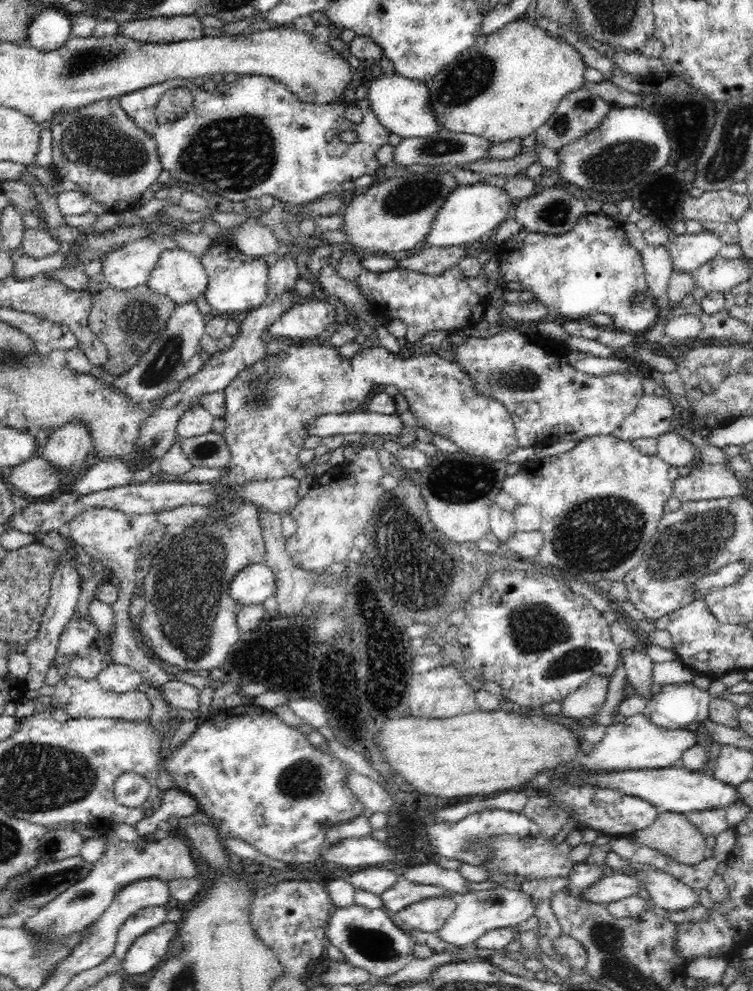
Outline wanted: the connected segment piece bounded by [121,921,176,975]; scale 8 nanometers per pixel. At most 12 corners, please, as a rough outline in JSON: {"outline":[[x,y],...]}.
{"outline":[[166,921],[135,938],[121,962],[140,975],[170,955],[176,923]]}

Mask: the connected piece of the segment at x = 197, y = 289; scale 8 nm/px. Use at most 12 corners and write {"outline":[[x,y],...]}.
{"outline":[[186,250],[161,254],[145,285],[179,305],[202,297],[208,273]]}

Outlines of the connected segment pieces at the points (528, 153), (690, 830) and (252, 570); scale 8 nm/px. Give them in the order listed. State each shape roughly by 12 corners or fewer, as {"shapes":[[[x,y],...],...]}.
{"shapes":[[[536,146],[504,160],[457,165],[482,175],[514,177],[536,162]],[[660,813],[634,835],[680,864],[707,857],[706,836],[682,813]],[[264,562],[234,575],[228,589],[238,604],[263,604],[276,576]]]}

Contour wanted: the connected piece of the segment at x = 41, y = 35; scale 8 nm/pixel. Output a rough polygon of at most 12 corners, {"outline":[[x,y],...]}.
{"outline":[[58,5],[40,6],[28,26],[26,44],[56,50],[72,28]]}

